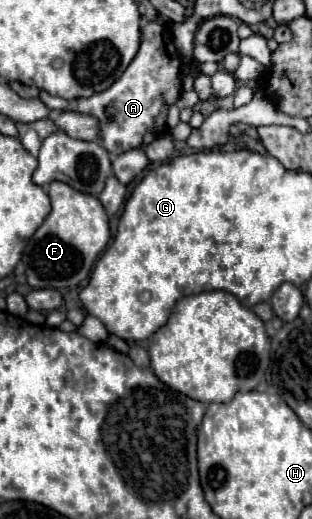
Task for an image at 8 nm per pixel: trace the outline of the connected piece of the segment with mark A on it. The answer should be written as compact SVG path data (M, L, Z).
M152 20L144 28L142 44L126 72L104 92L94 94L90 98L78 98L74 112L94 116L100 122L100 144L110 154L122 154L140 146L144 134L162 132L164 126L156 128L156 118L162 106L174 106L182 96L182 58L172 42L170 30Z

